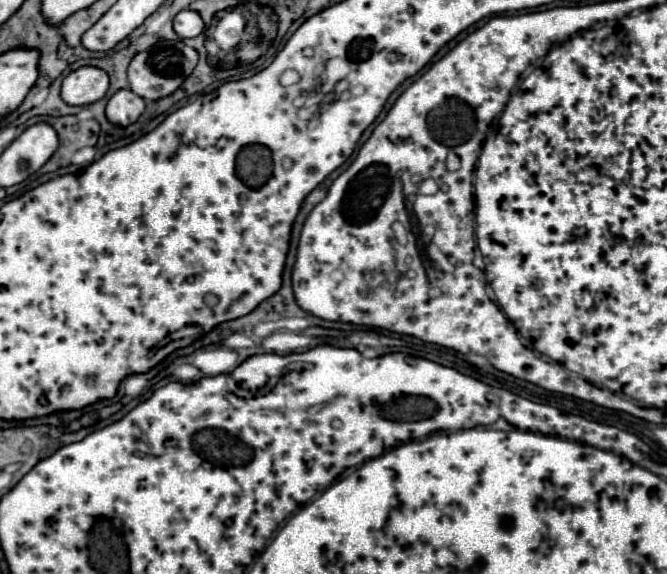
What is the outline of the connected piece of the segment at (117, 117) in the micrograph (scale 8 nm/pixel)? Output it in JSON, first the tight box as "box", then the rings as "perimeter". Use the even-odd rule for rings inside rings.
{"box":[107,89,145,125],"perimeter":[[[119,89],[115,95],[111,95],[107,103],[107,119],[115,125],[131,125],[139,119],[139,115],[145,109],[145,99],[135,95],[131,89]]]}

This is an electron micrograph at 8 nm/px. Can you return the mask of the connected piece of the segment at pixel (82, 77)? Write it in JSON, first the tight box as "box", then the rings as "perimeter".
{"box":[61,67,109,105],"perimeter":[[[79,67],[63,79],[61,97],[67,105],[89,105],[99,101],[109,89],[109,77],[97,67]]]}

